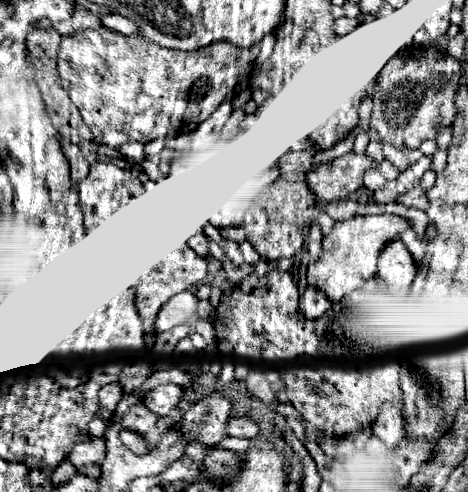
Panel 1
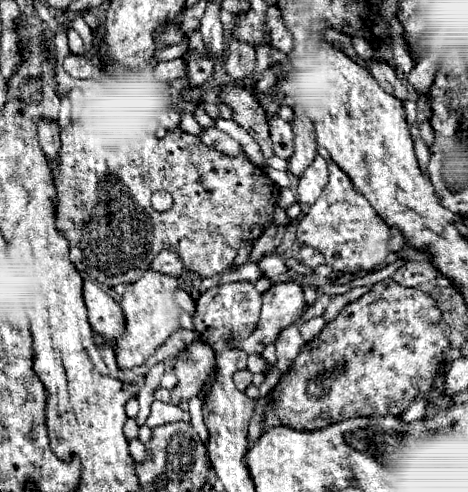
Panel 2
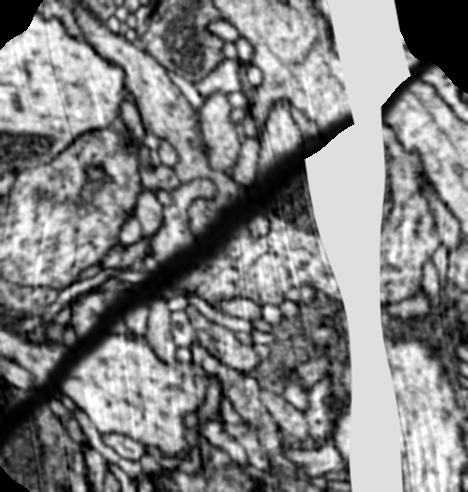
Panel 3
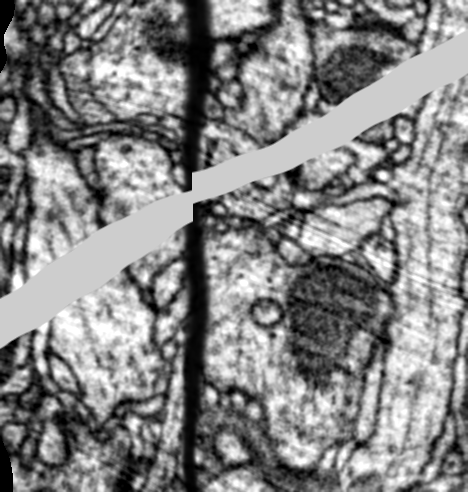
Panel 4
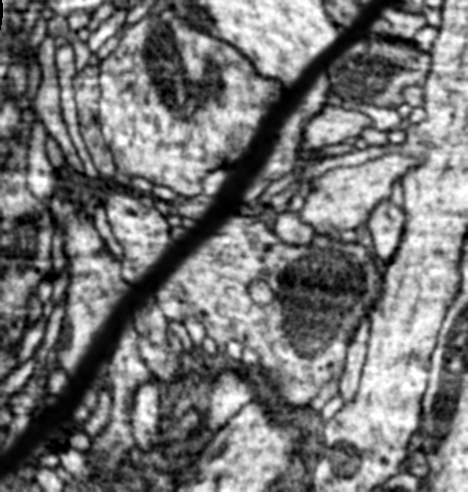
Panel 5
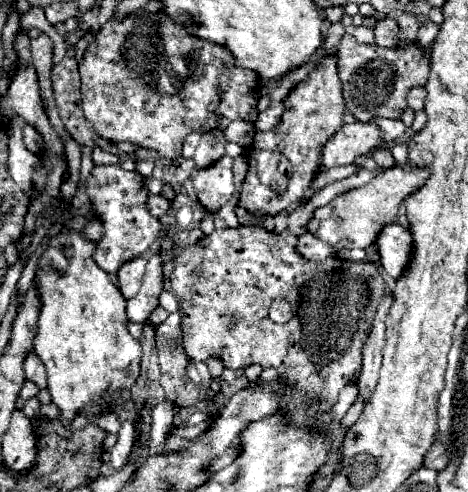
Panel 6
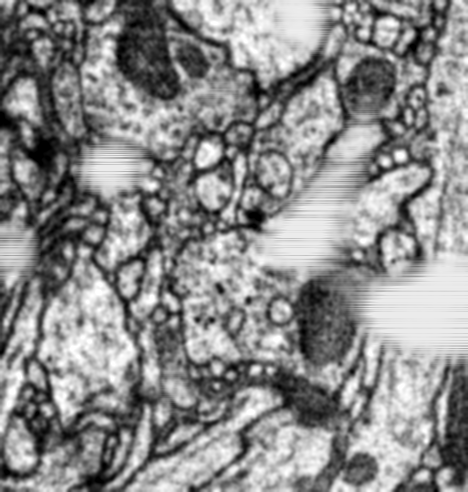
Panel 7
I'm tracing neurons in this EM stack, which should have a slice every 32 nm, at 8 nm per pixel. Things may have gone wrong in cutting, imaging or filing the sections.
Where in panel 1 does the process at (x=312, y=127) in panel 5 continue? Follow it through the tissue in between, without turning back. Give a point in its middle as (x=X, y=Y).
(x=336, y=181)

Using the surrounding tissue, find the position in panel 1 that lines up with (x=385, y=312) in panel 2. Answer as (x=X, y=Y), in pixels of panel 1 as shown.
(x=113, y=114)

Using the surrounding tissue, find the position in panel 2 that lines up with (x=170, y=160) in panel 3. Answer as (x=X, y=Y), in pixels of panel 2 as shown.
(x=245, y=373)

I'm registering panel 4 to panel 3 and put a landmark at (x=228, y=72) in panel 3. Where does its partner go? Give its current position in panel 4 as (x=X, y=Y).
(x=370, y=153)

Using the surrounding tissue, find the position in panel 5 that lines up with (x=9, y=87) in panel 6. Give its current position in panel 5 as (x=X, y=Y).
(x=32, y=98)

